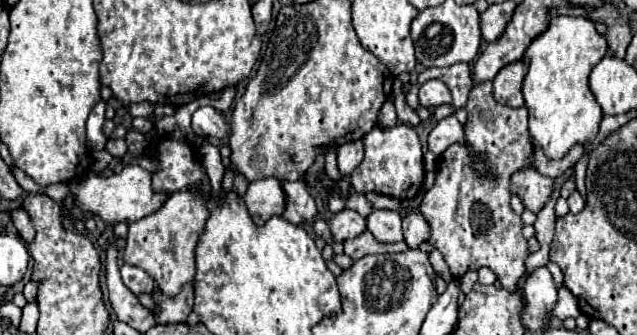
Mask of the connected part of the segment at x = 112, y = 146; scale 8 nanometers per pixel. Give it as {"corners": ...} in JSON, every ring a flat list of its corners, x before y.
{"corners":[[108,139,106,148,112,156,122,158,127,152,127,144,124,139,111,140]]}

